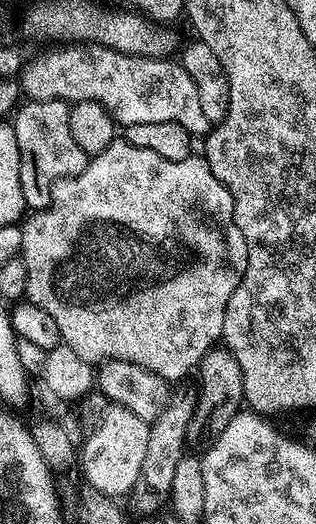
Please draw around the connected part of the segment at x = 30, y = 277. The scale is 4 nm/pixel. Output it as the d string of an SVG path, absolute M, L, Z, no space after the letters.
M117 139L110 143L110 147L106 147L106 151L91 158L78 175L54 183L48 208L37 209L31 216L23 222L20 248L20 256L27 265L27 300L42 307L42 311L50 311L54 323L58 323L61 342L78 351L82 359L93 363L107 360L133 361L156 372L169 383L176 383L191 369L193 372L199 366L200 360L213 349L214 343L221 340L226 307L230 303L230 295L234 295L238 283L242 283L248 256L246 239L242 239L242 231L238 231L238 223L234 223L234 203L230 191L216 178L214 171L210 171L203 156L193 155L177 161L162 159L162 155L154 155L154 151L146 151L142 147L134 147L129 141Z

